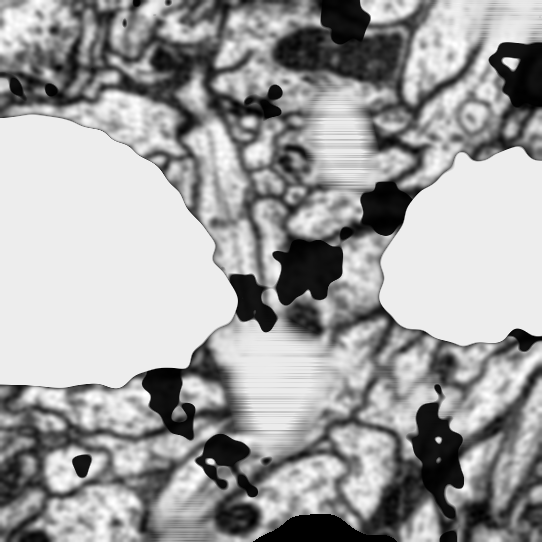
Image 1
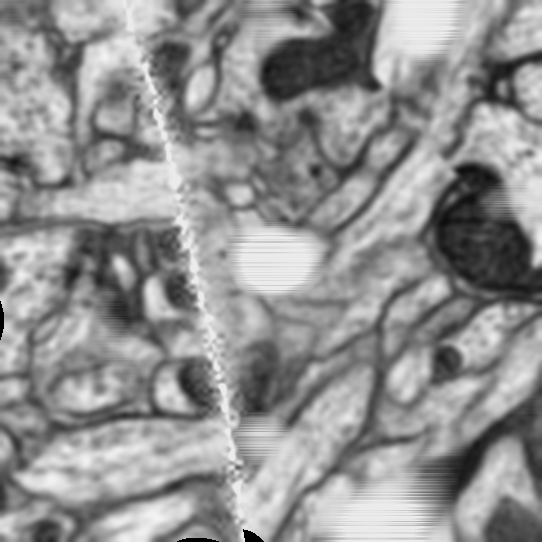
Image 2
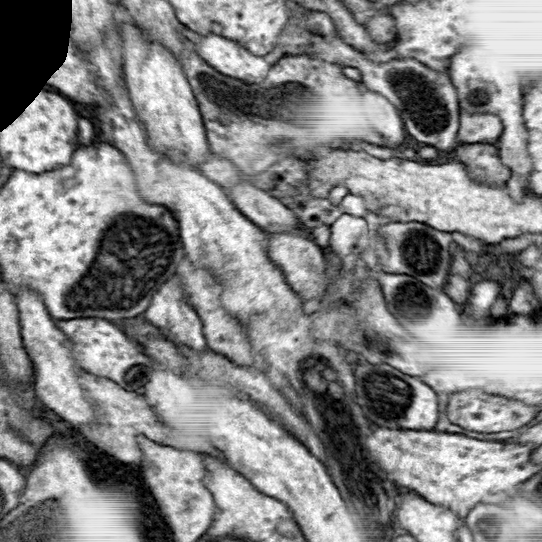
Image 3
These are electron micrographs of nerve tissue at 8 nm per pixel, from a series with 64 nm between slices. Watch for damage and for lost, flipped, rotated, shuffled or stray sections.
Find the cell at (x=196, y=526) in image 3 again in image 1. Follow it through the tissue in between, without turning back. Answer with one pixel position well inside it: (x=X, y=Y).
(x=377, y=450)

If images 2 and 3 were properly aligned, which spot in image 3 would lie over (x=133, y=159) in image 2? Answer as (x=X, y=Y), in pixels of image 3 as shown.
(x=460, y=163)

